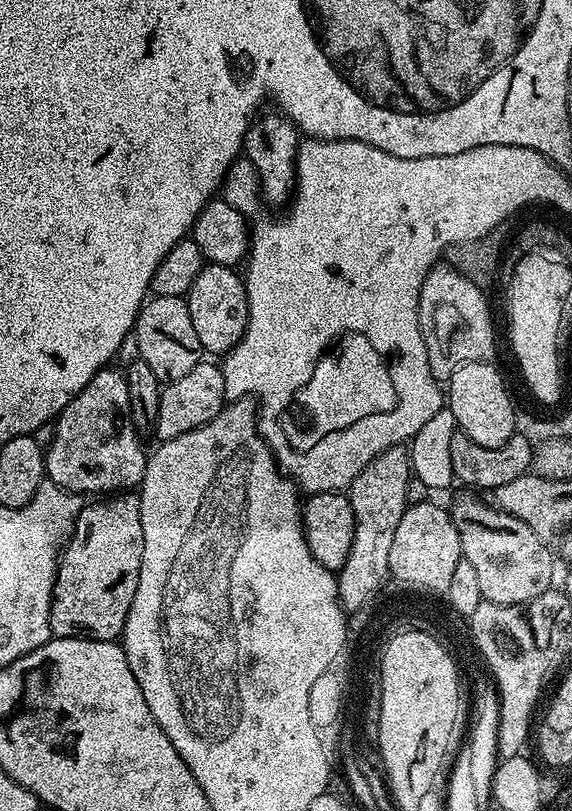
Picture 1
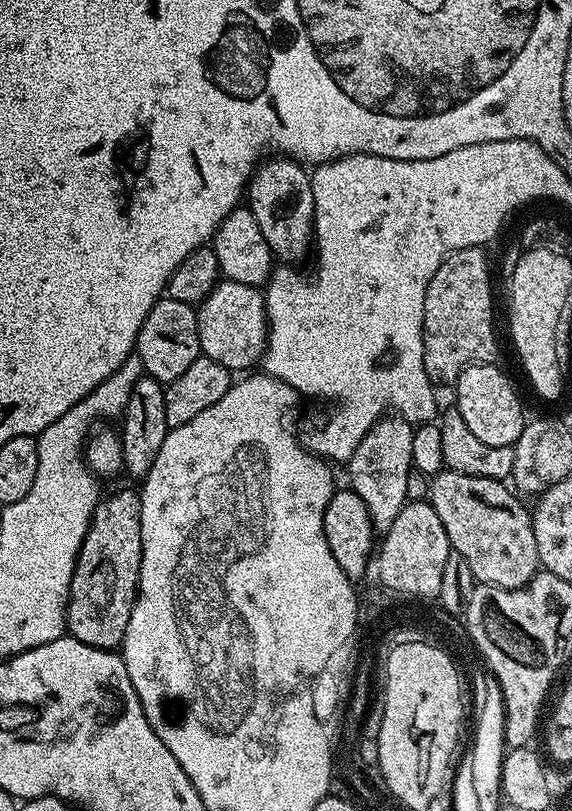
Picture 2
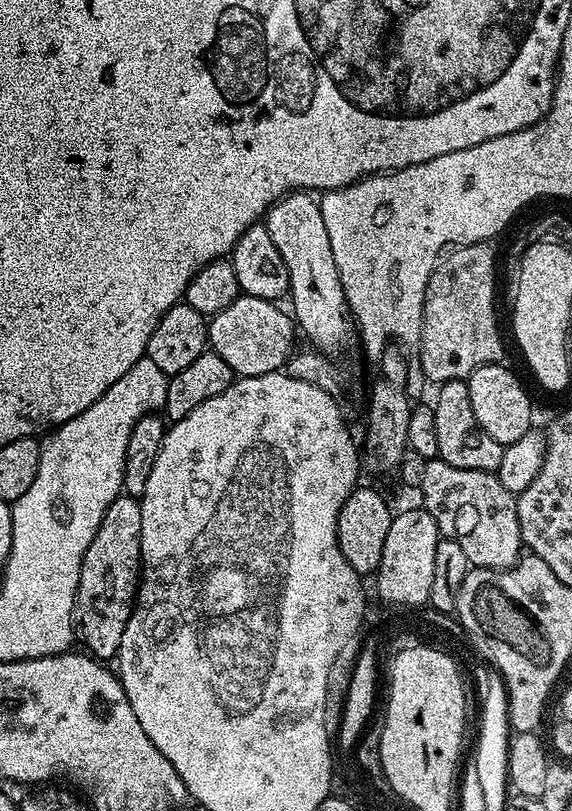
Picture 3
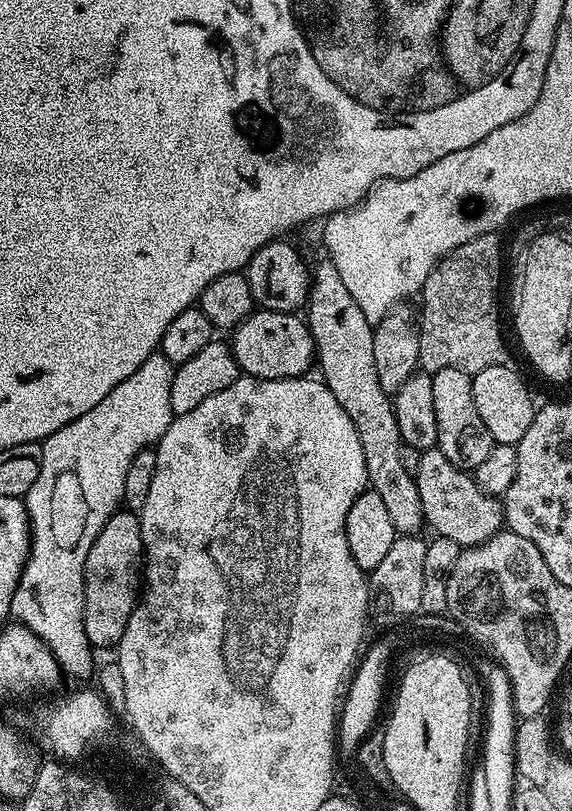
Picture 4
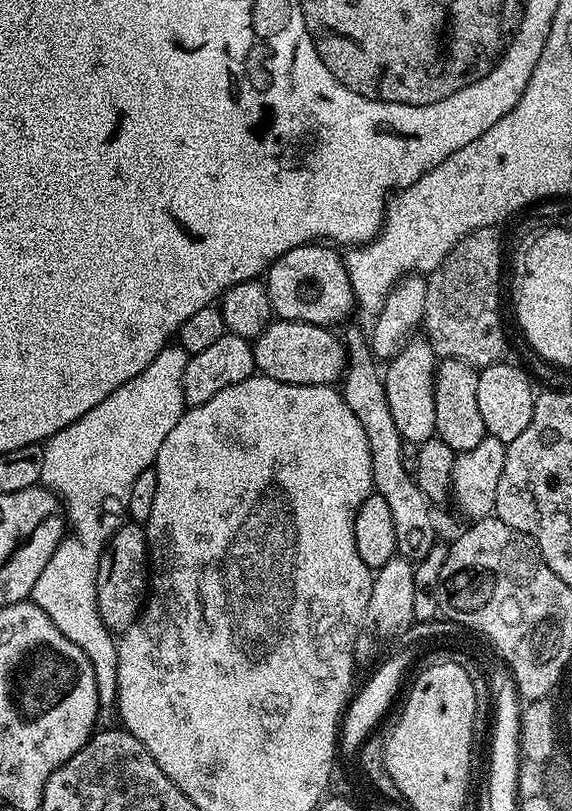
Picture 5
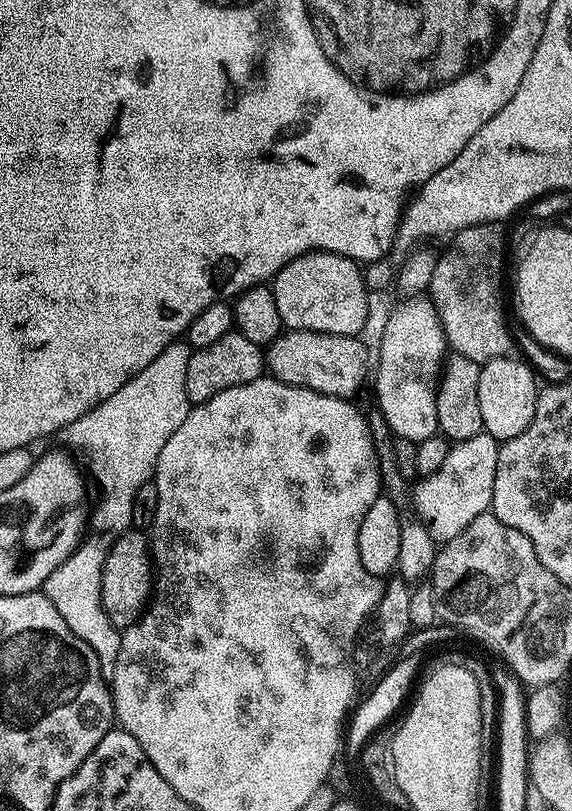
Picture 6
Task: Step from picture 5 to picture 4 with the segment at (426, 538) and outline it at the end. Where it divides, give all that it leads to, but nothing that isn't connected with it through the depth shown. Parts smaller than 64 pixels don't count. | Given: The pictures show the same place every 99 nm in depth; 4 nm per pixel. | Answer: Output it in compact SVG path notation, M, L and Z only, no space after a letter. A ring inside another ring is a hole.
M321 258L316 268L314 264L310 272L306 319L316 344L314 360L318 368L320 364L319 375L358 430L371 491L382 498L397 533L416 534L426 524L422 498L418 494L415 476L406 474L406 466L402 466L402 441L396 409L378 380L373 351L374 324L372 320L368 321L363 307L365 305L356 300L354 294L350 294L348 282L342 278L342 274L338 274L331 260Z

